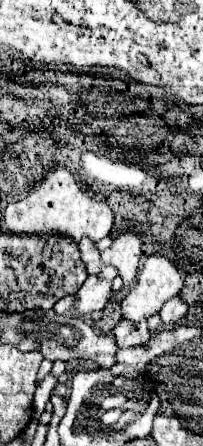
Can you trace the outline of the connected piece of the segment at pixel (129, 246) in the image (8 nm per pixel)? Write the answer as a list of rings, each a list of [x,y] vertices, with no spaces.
[[[128,229],[128,231],[120,233],[106,251],[102,251],[102,261],[112,263],[118,269],[118,273],[126,285],[134,283],[134,279],[136,279],[138,261],[142,255],[140,245],[142,245],[140,235]]]

